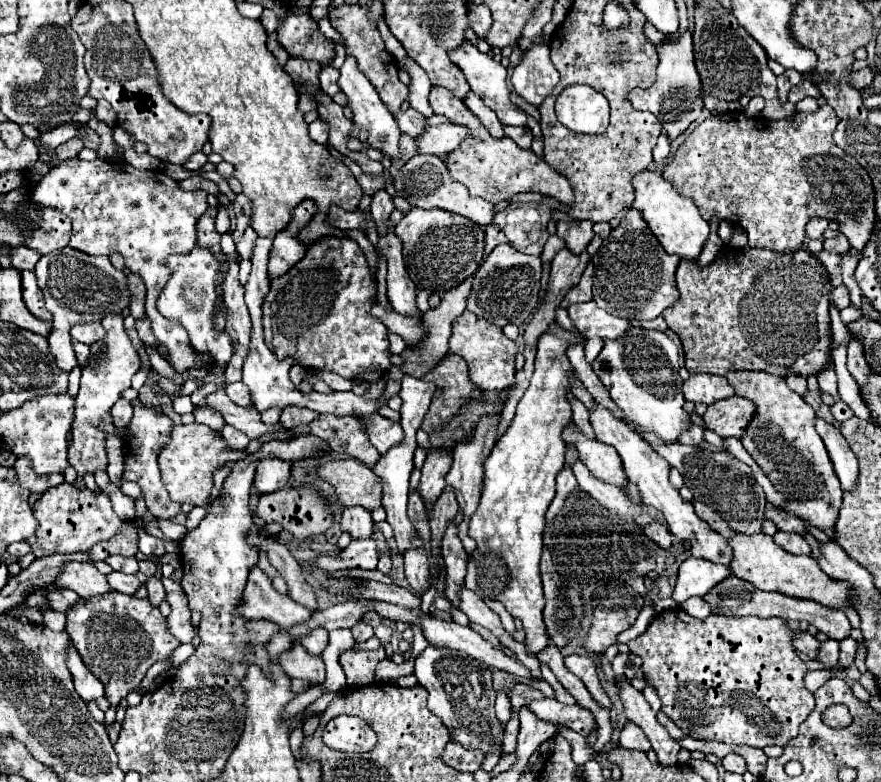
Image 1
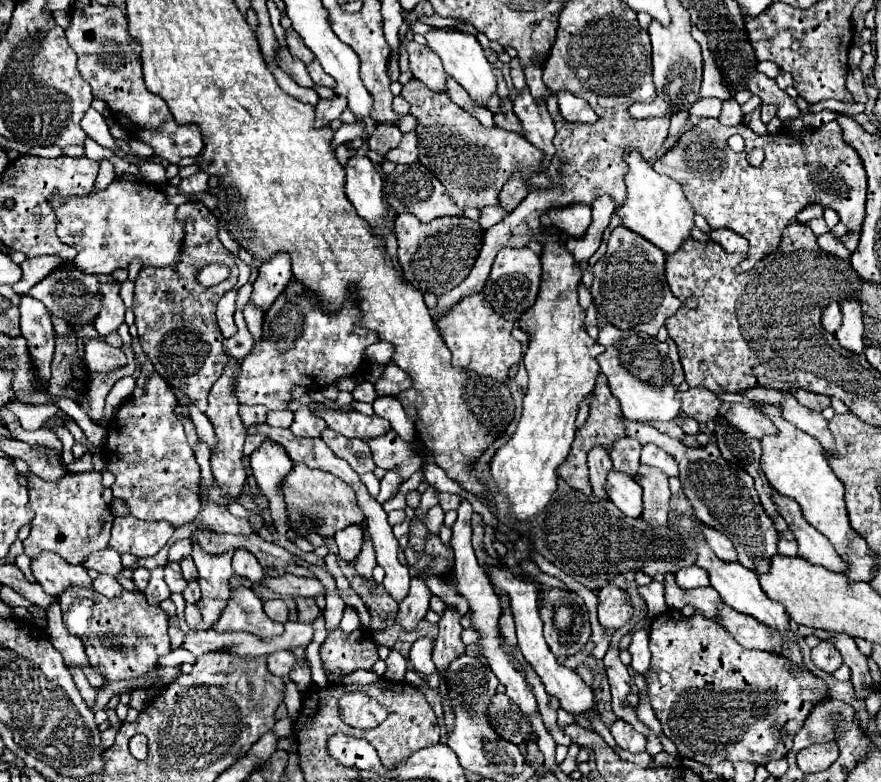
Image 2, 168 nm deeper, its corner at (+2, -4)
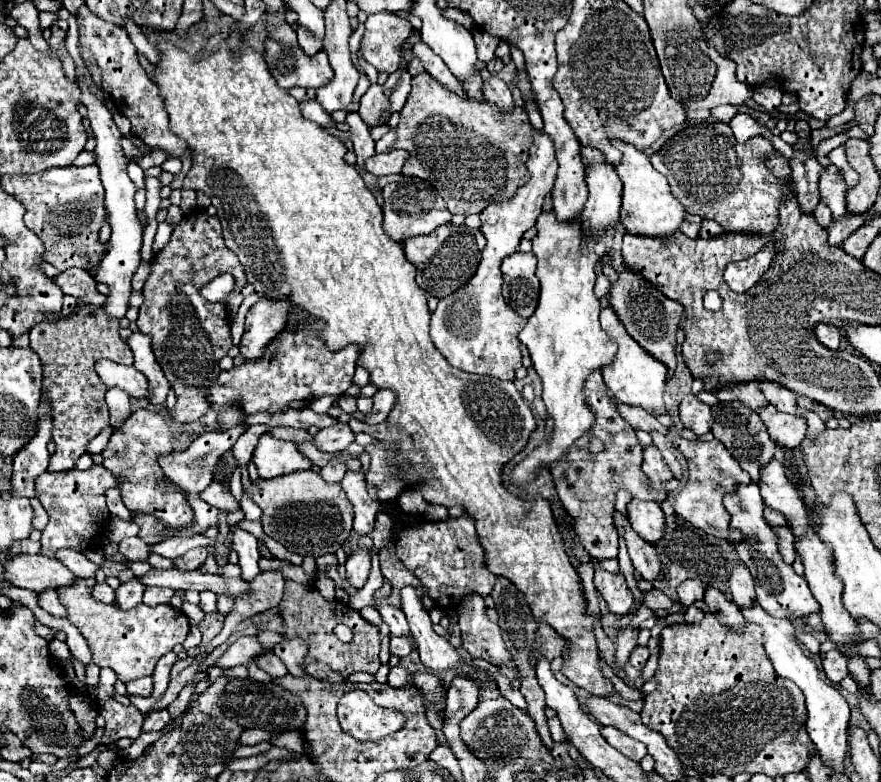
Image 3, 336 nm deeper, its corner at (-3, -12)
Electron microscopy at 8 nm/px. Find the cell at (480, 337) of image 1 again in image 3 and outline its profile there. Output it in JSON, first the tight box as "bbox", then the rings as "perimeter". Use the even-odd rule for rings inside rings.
{"bbox":[431,131,557,381],"perimeter":[[[535,131],[527,169],[531,173],[529,183],[523,185],[509,203],[489,205],[481,213],[481,233],[487,239],[487,247],[481,253],[481,263],[473,279],[455,293],[439,299],[439,305],[431,315],[431,341],[451,367],[505,381],[515,381],[515,369],[521,367],[521,343],[517,335],[525,327],[527,319],[517,315],[501,297],[501,261],[519,251],[523,233],[535,225],[543,211],[543,199],[553,189],[557,161],[553,155],[553,141],[545,133]]]}

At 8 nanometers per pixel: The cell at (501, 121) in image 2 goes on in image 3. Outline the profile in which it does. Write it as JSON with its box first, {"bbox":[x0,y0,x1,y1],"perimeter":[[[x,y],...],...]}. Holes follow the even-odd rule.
{"bbox":[483,77,513,107],"perimeter":[[[491,77],[487,81],[483,81],[483,95],[489,103],[497,103],[499,107],[513,107],[513,99],[511,99],[511,91],[509,87],[499,79],[499,77]]]}

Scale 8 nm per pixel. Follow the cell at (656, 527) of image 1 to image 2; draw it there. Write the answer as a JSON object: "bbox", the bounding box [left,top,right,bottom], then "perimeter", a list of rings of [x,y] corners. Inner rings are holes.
{"bbox":[636,465,670,527],"perimeter":[[[640,465],[636,481],[644,489],[644,511],[642,519],[650,523],[652,527],[664,527],[666,515],[668,515],[668,501],[670,501],[670,489],[668,489],[668,477],[660,473],[656,467]]]}

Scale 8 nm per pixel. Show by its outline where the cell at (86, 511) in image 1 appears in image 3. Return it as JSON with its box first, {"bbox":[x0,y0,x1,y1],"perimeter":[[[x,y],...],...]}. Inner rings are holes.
{"bbox":[37,465,119,557],"perimeter":[[[91,465],[87,471],[59,471],[59,473],[43,473],[37,477],[37,497],[43,509],[49,515],[49,523],[43,529],[41,537],[41,553],[47,557],[55,557],[57,549],[75,549],[85,551],[97,545],[105,531],[105,523],[109,519],[109,511],[105,505],[105,493],[111,487],[117,487],[119,479],[109,473],[103,465]]]}

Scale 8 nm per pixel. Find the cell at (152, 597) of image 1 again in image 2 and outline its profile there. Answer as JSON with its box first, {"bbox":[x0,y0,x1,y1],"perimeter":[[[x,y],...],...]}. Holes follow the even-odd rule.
{"bbox":[144,567,170,605],"perimeter":[[[160,567],[152,571],[150,583],[148,583],[148,587],[144,589],[144,595],[146,595],[146,599],[148,599],[150,605],[160,605],[164,599],[170,597],[170,589],[168,589],[168,585],[164,583],[164,571],[162,571]]]}

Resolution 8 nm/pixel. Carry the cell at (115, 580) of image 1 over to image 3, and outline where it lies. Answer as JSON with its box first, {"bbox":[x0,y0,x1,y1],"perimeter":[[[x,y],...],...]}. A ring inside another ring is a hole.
{"bbox":[91,583,113,603],"perimeter":[[[97,583],[93,589],[91,589],[91,597],[99,603],[113,603],[113,589],[107,585],[107,583]]]}

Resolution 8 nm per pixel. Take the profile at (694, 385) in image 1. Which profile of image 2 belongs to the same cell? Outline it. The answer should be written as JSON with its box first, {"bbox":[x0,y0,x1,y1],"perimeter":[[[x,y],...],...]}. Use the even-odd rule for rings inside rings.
{"bbox":[680,387,722,423],"perimeter":[[[690,387],[688,391],[680,393],[680,399],[682,399],[682,413],[704,423],[712,421],[722,405],[718,395],[704,387]]]}

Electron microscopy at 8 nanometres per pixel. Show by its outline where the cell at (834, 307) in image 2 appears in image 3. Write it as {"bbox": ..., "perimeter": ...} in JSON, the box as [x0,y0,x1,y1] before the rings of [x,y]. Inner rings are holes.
{"bbox":[815,323,841,349],"perimeter":[[[817,323],[817,325],[815,325],[815,337],[817,337],[817,341],[823,343],[827,349],[837,349],[837,347],[839,347],[841,333],[839,333],[839,329],[833,327],[833,325]]]}

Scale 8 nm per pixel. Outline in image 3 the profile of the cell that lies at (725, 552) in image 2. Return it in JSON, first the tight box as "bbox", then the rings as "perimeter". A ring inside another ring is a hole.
{"bbox":[729,565,757,609],"perimeter":[[[739,565],[729,579],[729,587],[731,587],[731,597],[733,603],[739,609],[747,609],[753,607],[757,603],[757,595],[755,595],[755,587],[753,587],[753,579],[747,571],[745,565]]]}

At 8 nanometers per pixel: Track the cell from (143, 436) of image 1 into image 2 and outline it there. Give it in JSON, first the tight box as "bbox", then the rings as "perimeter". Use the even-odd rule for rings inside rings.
{"bbox":[102,375,200,527],"perimeter":[[[152,375],[146,383],[146,393],[142,397],[130,397],[118,409],[114,419],[108,423],[108,439],[104,441],[102,455],[106,469],[116,477],[112,491],[114,497],[120,497],[128,503],[130,515],[146,521],[168,521],[172,527],[194,521],[200,513],[200,467],[194,459],[194,451],[186,441],[182,421],[178,419],[174,407],[178,405],[176,395],[168,389],[168,383],[160,375]]]}

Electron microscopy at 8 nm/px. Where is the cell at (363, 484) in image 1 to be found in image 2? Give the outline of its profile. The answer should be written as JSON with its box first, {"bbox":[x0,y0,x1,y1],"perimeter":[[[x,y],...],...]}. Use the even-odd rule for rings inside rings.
{"bbox":[282,463,366,535],"perimeter":[[[298,463],[294,465],[294,471],[288,475],[288,479],[284,479],[282,493],[290,511],[290,527],[300,533],[334,535],[336,531],[352,523],[358,525],[366,519],[364,511],[358,507],[354,489],[346,481],[328,471],[308,469],[306,465]]]}

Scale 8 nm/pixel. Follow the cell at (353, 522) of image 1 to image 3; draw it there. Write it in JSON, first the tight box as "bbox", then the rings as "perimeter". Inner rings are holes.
{"bbox":[347,549,371,589],"perimeter":[[[357,549],[351,557],[347,557],[347,581],[355,587],[355,589],[361,589],[365,583],[367,583],[367,577],[369,577],[369,569],[371,569],[371,557],[365,549]]]}

